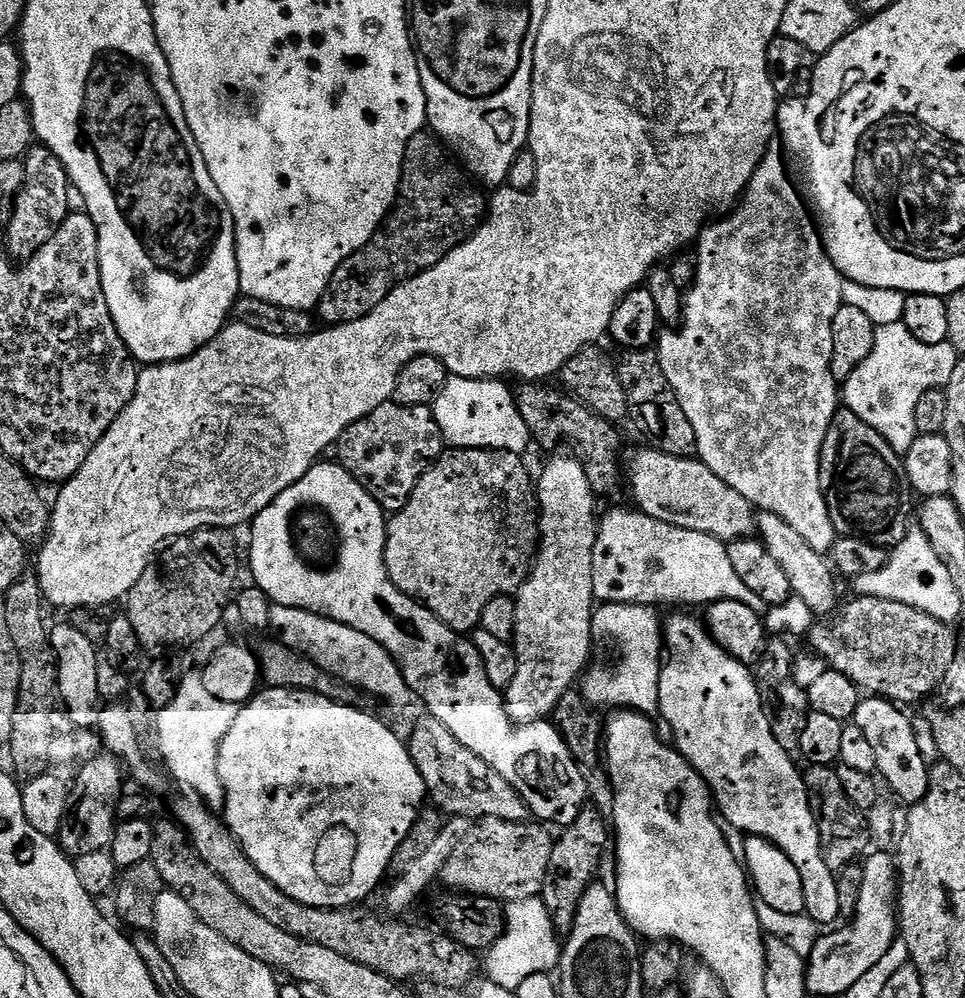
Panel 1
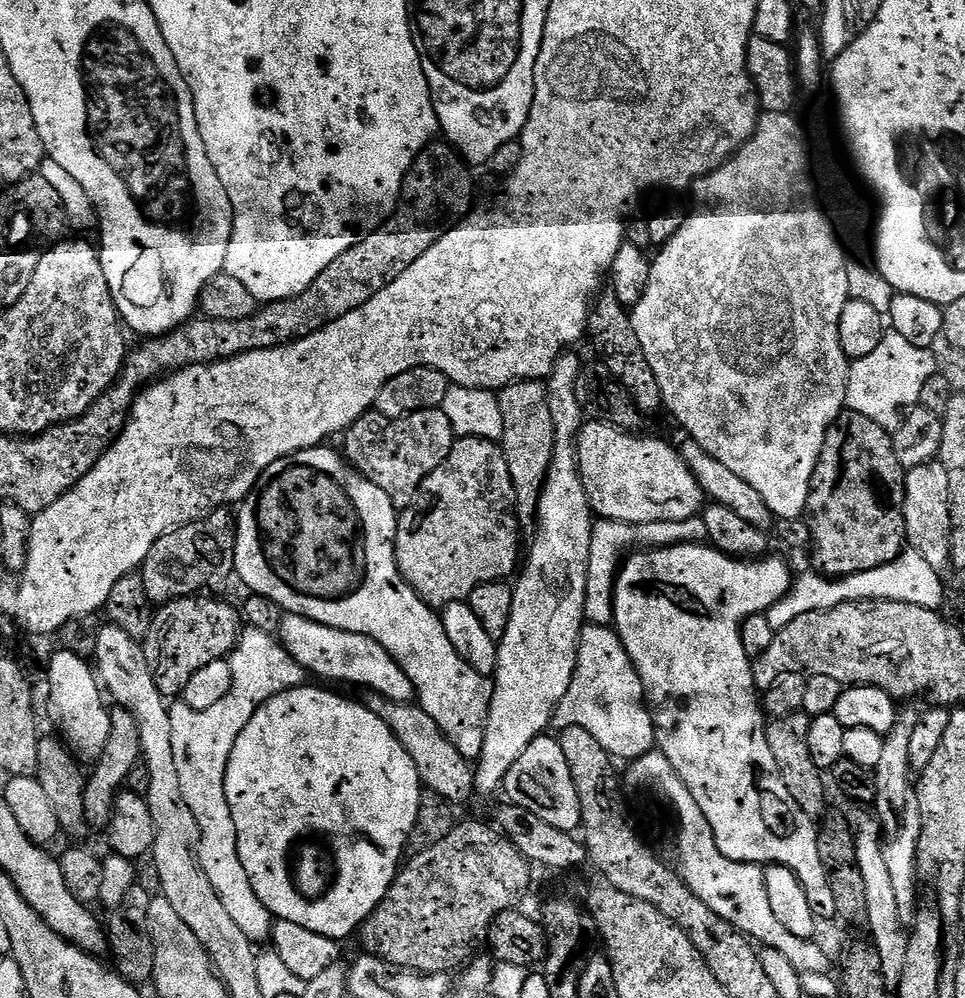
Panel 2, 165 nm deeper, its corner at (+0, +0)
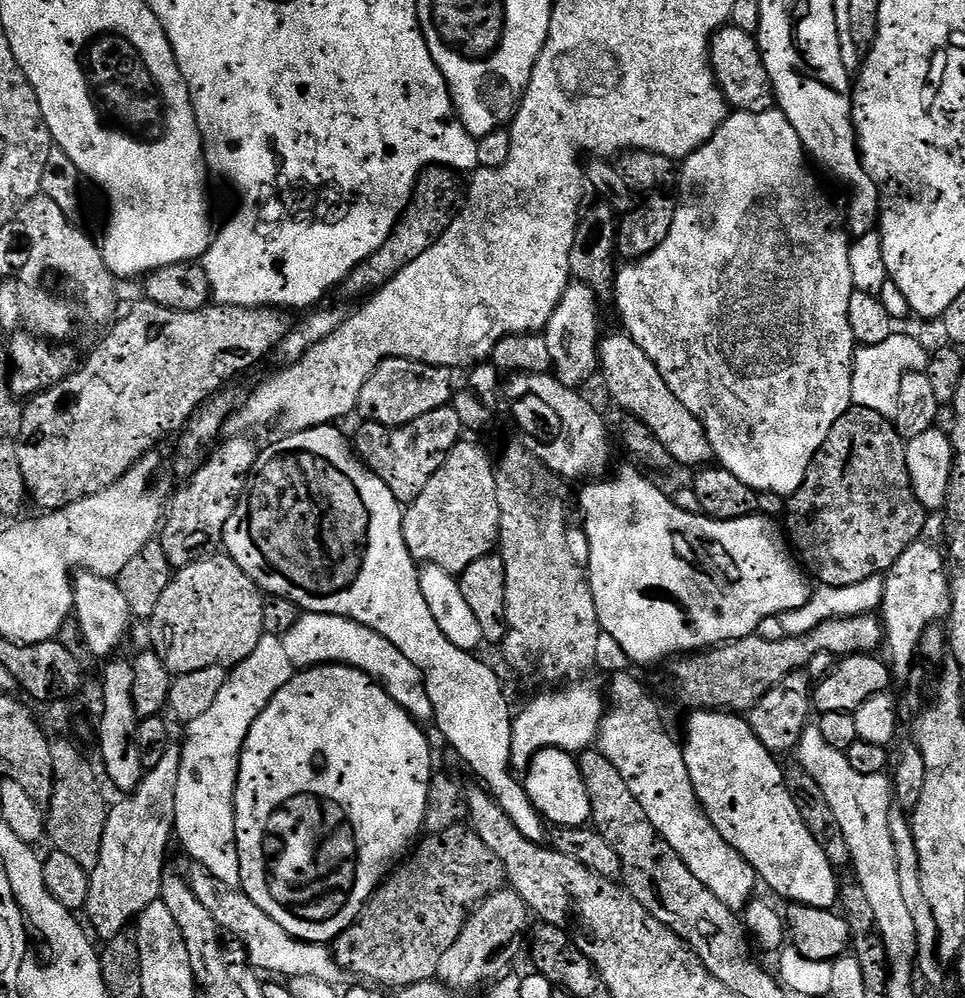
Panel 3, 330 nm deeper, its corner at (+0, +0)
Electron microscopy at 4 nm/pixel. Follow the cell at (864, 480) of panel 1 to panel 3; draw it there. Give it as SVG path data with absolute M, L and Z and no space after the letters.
M853 406L849 408L846 414L842 414L842 418L838 418L838 422L834 422L834 426L830 426L830 434L826 434L826 442L822 442L822 446L818 450L814 462L810 462L802 486L798 486L798 490L794 495L787 497L786 511L782 517L782 524L786 529L787 539L790 541L795 555L798 557L799 563L813 577L816 575L820 579L819 583L821 585L832 588L854 586L855 583L864 582L868 578L874 578L875 576L883 577L894 566L894 562L898 562L898 558L902 558L904 551L923 537L920 535L923 534L924 523L930 519L930 516L922 506L922 502L918 502L918 498L912 489L910 474L906 466L907 453L906 442L896 433L895 423L887 416L874 414L874 410L866 410L865 408Z

